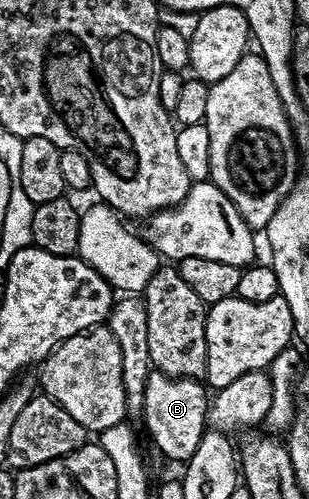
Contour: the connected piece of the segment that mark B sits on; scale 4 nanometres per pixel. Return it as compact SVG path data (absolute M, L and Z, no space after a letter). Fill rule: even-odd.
M153 369L147 377L146 393L143 396L141 415L153 443L169 459L178 465L189 462L199 449L209 422L210 392L204 382L195 379L176 379ZM206 391L206 392L205 392Z

